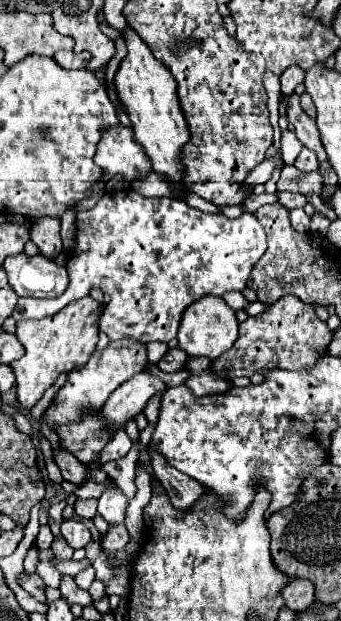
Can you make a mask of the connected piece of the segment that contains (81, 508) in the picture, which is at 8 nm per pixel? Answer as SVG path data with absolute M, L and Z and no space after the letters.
M78 500L78 502L74 504L74 510L76 510L76 514L78 514L80 518L92 520L94 514L96 514L96 500Z

